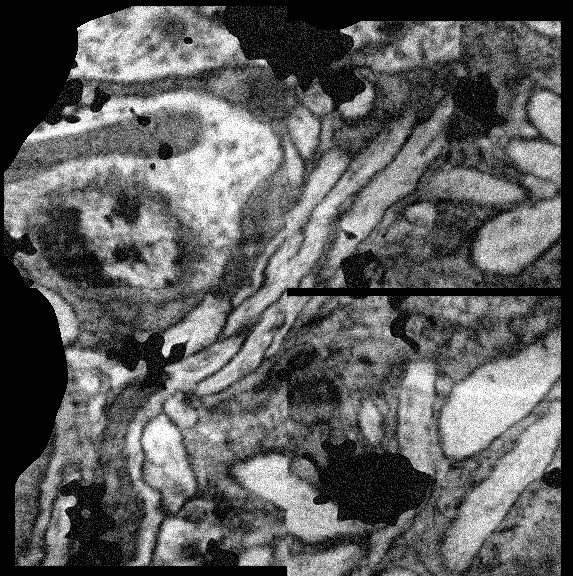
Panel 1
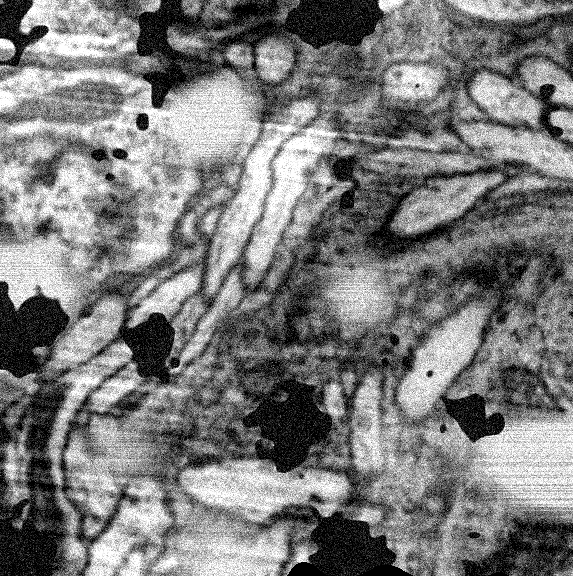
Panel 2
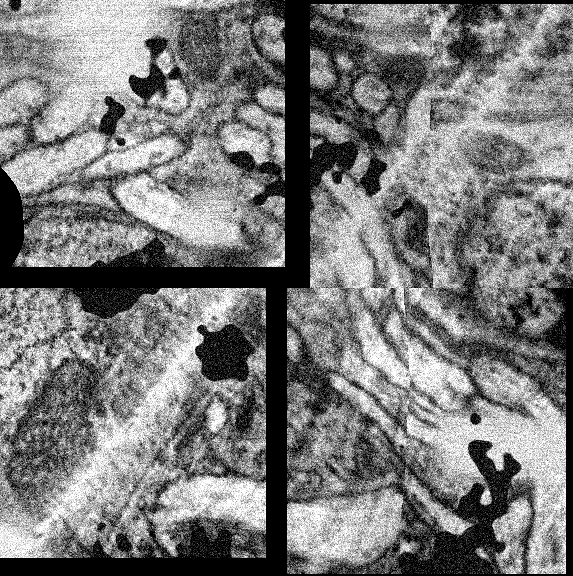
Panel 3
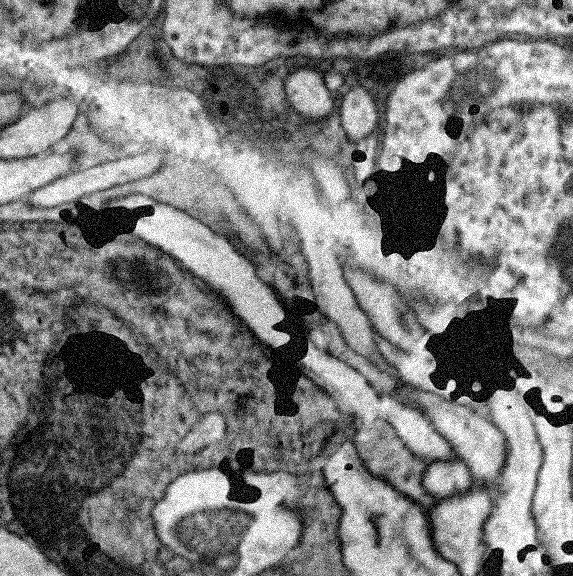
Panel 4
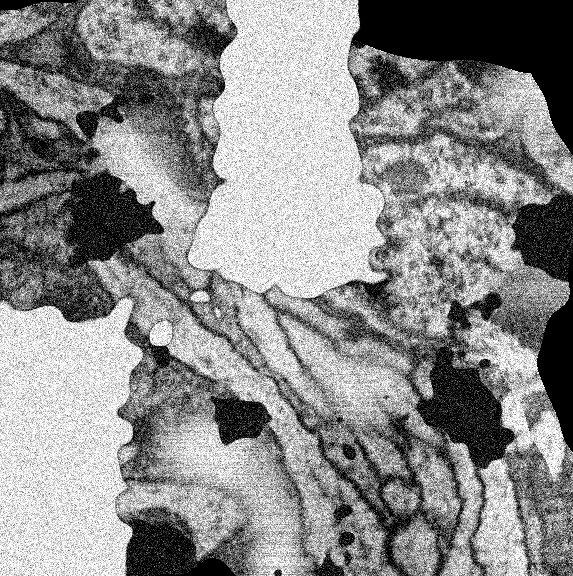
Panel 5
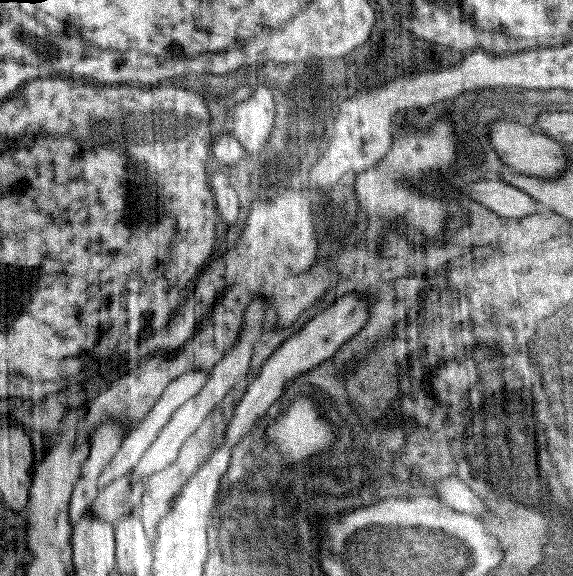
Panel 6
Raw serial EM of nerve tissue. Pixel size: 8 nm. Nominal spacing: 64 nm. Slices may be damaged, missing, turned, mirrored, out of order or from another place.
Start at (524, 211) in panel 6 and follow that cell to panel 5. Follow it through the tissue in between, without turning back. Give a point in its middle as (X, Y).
(9, 195)

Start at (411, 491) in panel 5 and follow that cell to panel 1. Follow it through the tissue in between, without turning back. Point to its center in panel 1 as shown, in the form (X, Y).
(184, 417)

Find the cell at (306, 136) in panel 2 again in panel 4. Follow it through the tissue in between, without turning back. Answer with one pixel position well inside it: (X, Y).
(335, 300)

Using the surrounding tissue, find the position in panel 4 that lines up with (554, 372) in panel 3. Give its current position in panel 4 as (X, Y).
(556, 356)

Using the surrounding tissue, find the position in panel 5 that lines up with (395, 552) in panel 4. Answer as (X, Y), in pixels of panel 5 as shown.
(356, 550)

